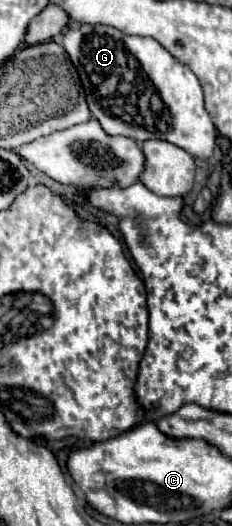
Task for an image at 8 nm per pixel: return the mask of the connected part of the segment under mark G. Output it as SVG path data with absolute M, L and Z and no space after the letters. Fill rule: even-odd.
M80 24L70 28L62 46L78 70L92 116L108 136L126 136L136 142L166 140L200 160L208 160L214 154L214 122L204 108L204 94L198 78L190 68L170 56L170 52L166 52L166 48L162 48L154 38L128 36L104 24Z

